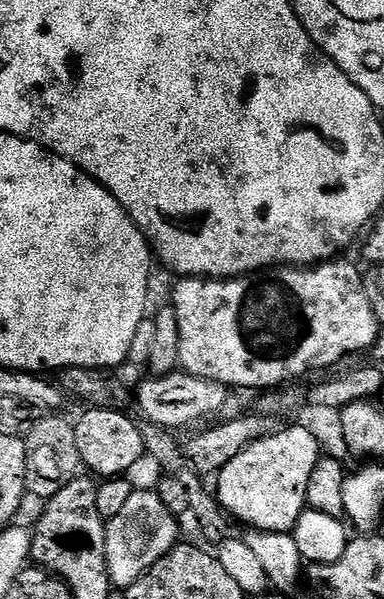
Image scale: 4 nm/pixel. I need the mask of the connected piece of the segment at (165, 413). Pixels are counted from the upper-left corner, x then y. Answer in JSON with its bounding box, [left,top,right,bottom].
[137,370,234,430]

